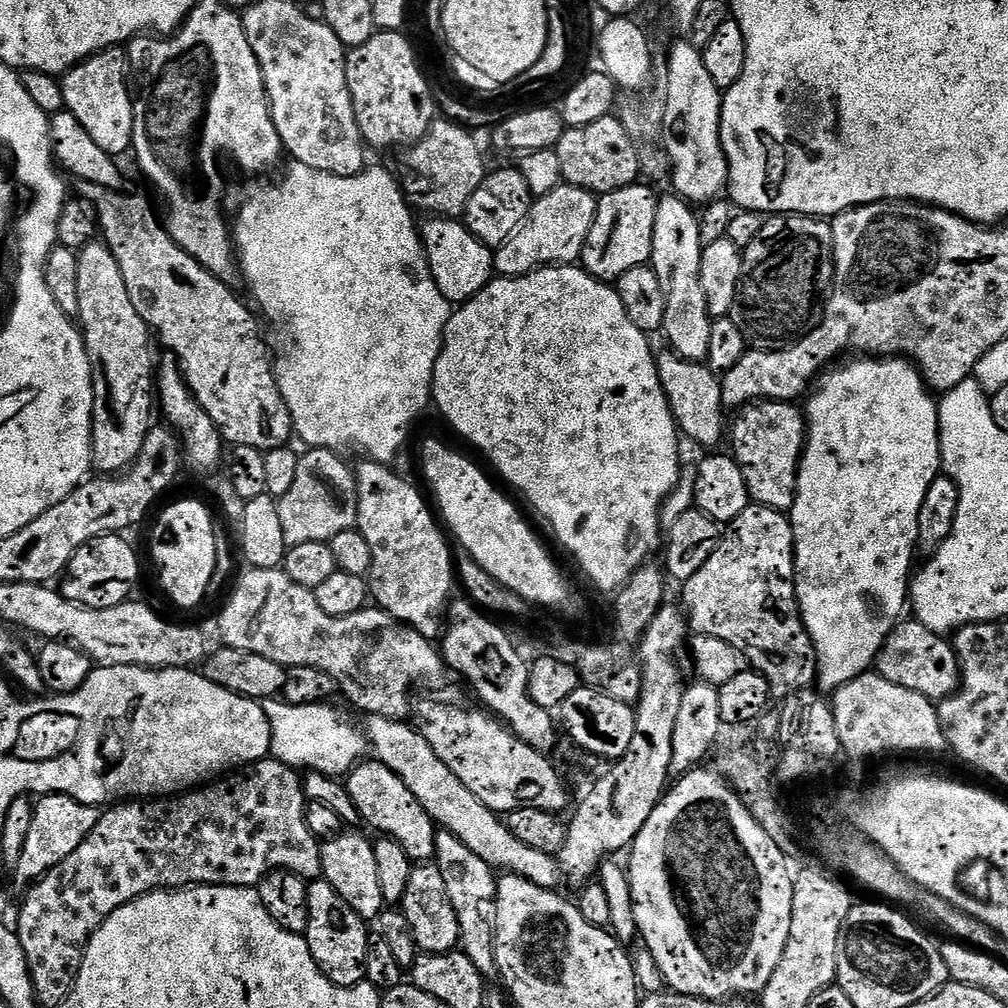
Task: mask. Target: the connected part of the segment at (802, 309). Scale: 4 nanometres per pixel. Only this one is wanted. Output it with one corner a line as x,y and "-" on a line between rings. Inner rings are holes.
776,214
771,218
765,219
762,230
750,246
743,249
744,261
742,262
742,274
738,282
738,294
734,298
734,306
731,311
731,320
736,324
738,330
744,336
744,343
752,350
775,350
777,348
786,348
797,340
807,336
813,328
816,327
821,316
824,315
824,305
826,303
826,293
829,291
832,283
832,226
827,219
817,218
815,216
801,216
799,214

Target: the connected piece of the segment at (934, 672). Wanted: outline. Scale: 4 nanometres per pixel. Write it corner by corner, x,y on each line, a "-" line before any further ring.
915,618
901,619
876,655
875,671
886,678
886,682
906,686
906,690
914,690
914,694
922,694
927,700
945,700
959,689
960,657
955,647
944,640
947,639
941,633
922,626

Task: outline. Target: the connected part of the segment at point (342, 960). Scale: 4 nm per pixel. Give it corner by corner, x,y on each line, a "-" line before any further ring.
323,878
311,881
308,885
308,905
310,906
310,922
306,939
310,946
310,954
314,962
322,970
326,979
338,988
352,988
363,984
366,980
366,958
368,957
369,925
330,886

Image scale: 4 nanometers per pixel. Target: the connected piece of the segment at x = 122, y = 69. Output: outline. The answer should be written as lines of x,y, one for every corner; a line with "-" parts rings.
113,46
85,60
82,64
76,64
69,72
63,73
60,85
64,94
64,106
112,156
120,158
132,147
134,138
134,118
136,117
136,105
134,92
128,89
128,72
130,73
130,61
128,53
123,47

